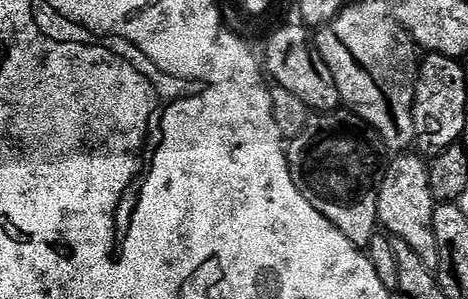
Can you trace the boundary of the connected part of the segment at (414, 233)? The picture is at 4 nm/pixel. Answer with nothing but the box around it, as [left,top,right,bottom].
[378,151,439,267]

